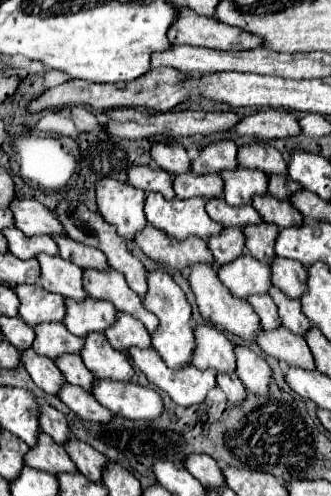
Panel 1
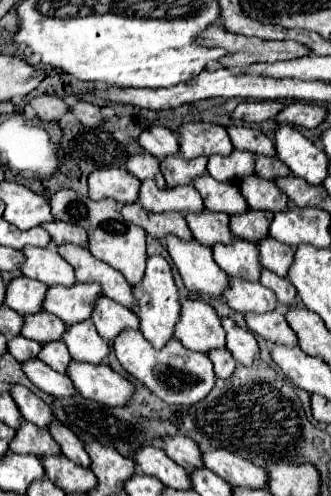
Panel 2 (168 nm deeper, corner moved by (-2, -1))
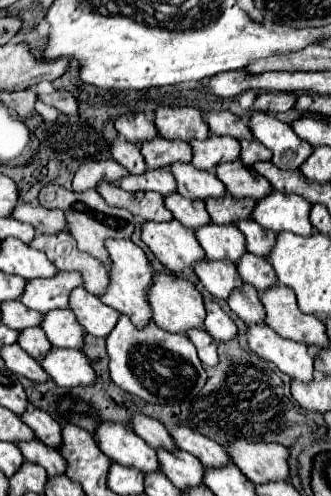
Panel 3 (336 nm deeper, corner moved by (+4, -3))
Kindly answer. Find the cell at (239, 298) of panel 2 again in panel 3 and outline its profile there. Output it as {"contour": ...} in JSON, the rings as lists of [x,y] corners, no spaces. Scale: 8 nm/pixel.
{"contour":[[[204,260],[196,266],[196,276],[202,286],[218,300],[226,300],[234,290],[242,288],[242,278],[232,262],[210,262]]]}

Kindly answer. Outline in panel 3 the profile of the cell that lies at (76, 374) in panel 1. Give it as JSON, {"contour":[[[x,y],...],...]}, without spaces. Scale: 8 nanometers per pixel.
{"contour":[[[30,328],[30,330],[20,332],[18,344],[22,350],[26,350],[36,360],[42,360],[42,356],[46,356],[48,350],[52,348],[42,328]]]}

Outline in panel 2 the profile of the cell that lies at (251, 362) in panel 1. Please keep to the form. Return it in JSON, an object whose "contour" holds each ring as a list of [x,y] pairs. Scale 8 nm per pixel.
{"contour":[[[222,318],[222,326],[226,330],[226,348],[232,352],[234,360],[250,366],[258,356],[258,344],[250,330],[240,328],[232,318]]]}

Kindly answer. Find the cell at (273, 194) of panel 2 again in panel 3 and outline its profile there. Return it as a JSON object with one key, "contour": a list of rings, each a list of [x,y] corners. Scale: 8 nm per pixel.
{"contour":[[[226,162],[218,166],[216,176],[224,182],[228,194],[234,198],[252,198],[260,200],[272,192],[272,186],[266,178],[262,178],[254,168],[242,166],[242,162]]]}

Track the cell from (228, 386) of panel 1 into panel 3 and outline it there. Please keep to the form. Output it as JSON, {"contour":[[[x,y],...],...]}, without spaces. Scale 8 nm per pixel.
{"contour":[[[190,330],[188,338],[196,346],[198,356],[200,356],[200,360],[202,360],[204,366],[218,366],[216,342],[214,342],[214,338],[210,338],[208,332],[204,332],[204,330]]]}

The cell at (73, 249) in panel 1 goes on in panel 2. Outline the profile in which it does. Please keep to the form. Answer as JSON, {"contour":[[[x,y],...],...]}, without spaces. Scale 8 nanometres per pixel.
{"contour":[[[52,220],[48,224],[42,224],[42,228],[50,234],[54,244],[72,242],[72,244],[86,246],[86,238],[88,238],[86,230],[76,226],[76,224],[68,224],[68,222],[62,222],[62,220]]]}

